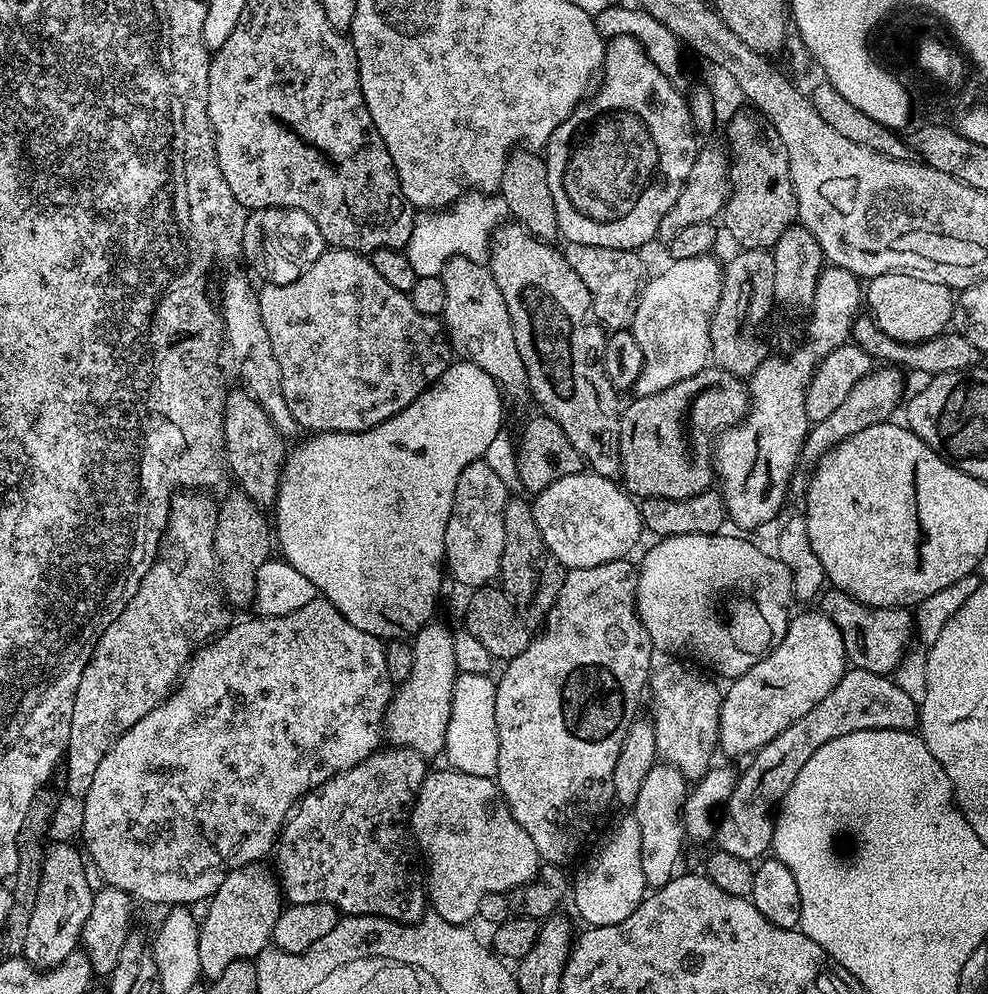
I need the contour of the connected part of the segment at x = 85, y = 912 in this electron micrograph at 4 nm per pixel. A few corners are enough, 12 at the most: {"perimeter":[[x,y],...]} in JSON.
{"perimeter":[[49,843],[23,959],[77,951],[94,888],[81,849]]}

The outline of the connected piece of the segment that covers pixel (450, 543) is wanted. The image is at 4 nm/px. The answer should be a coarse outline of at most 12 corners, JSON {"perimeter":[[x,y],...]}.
{"perimeter":[[483,458],[458,477],[447,575],[500,575],[508,489]]}

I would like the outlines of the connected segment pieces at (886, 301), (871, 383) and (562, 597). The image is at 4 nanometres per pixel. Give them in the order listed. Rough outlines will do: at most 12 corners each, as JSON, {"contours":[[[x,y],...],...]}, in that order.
{"contours":[[[905,270],[867,284],[867,311],[907,344],[939,336],[954,292]],[[876,366],[834,414],[812,424],[800,464],[815,465],[866,426],[891,421],[905,373]],[[635,563],[565,571],[496,680],[498,770],[541,861],[613,803],[654,649]]]}

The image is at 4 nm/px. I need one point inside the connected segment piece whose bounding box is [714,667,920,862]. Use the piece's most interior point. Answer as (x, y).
(862, 700)

